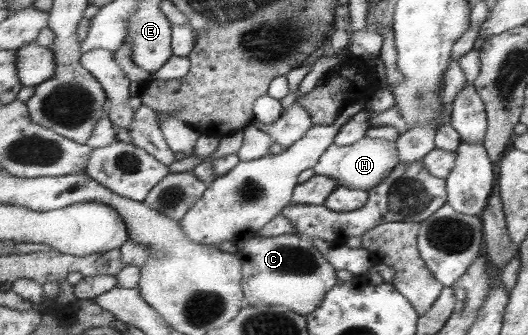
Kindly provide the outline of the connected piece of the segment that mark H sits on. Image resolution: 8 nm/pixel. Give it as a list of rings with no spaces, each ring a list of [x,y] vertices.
[[[365,137],[351,146],[331,144],[326,153],[314,166],[317,175],[325,175],[337,180],[339,185],[352,189],[370,191],[377,186],[400,163],[396,140]]]

